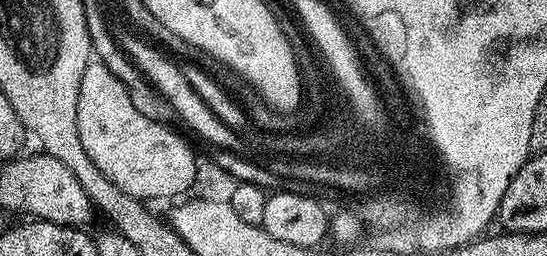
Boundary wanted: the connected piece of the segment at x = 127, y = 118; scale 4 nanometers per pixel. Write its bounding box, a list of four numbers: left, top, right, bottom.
[78,63,198,200]

